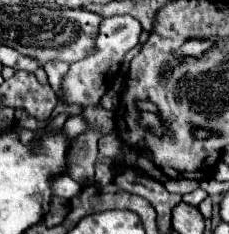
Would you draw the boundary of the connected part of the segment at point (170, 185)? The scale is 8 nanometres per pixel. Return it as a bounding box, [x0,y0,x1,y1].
[165,179,199,195]

